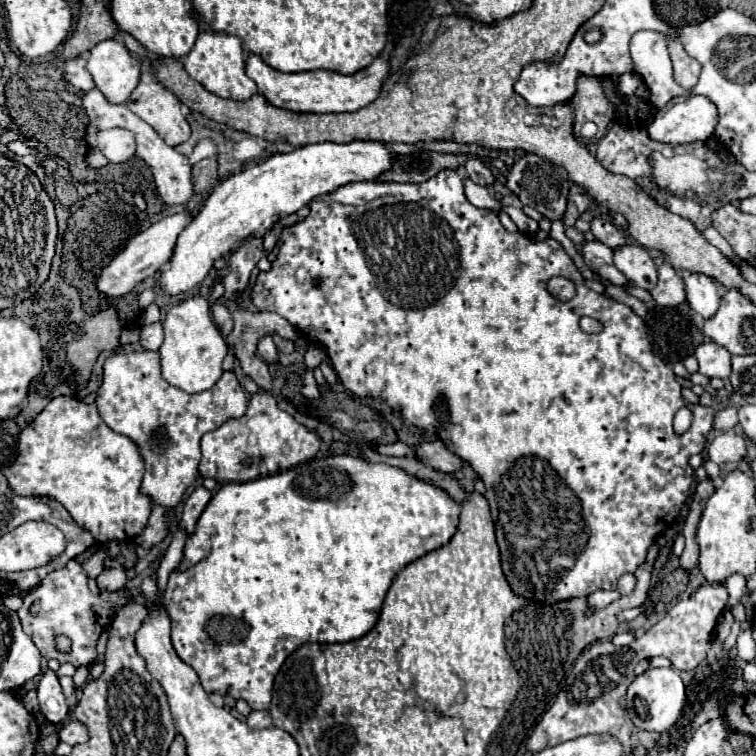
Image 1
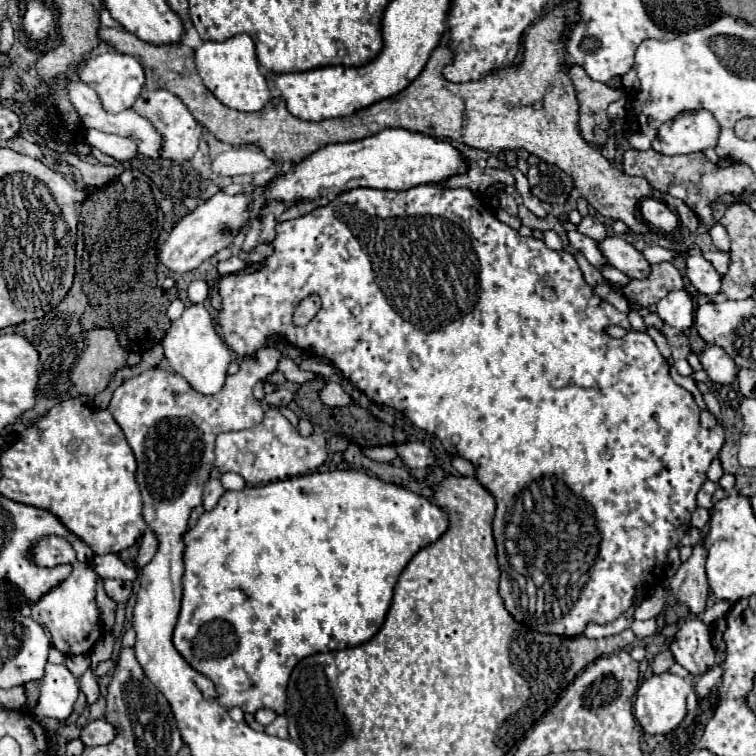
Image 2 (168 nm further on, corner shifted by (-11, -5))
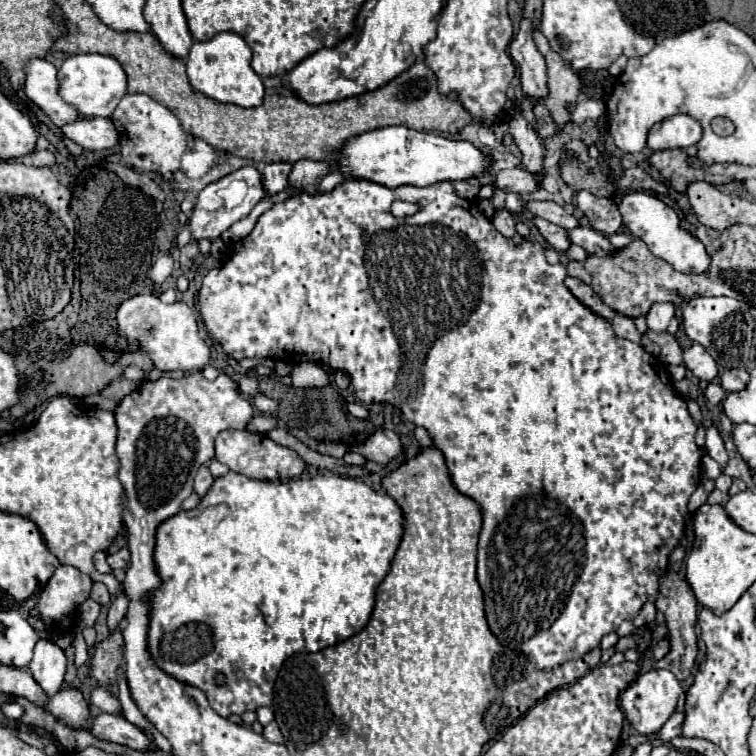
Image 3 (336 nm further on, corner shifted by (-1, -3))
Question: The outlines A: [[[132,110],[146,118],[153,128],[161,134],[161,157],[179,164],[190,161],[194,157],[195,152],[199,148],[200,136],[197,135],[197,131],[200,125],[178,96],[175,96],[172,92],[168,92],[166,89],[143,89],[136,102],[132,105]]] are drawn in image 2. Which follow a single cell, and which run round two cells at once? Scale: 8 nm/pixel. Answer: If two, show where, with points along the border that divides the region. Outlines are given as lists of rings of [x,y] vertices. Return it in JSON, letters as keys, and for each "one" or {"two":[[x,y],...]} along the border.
{"A":"one"}

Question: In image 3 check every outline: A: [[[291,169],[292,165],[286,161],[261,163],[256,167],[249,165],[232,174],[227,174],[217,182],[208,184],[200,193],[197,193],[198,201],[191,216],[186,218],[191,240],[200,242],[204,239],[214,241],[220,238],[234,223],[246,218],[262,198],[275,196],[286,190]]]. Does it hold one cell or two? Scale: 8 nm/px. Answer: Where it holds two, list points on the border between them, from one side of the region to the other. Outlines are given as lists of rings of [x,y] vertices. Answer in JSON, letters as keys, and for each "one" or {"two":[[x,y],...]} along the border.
{"A":{"two":[[258,166],[260,181],[265,196]]}}

